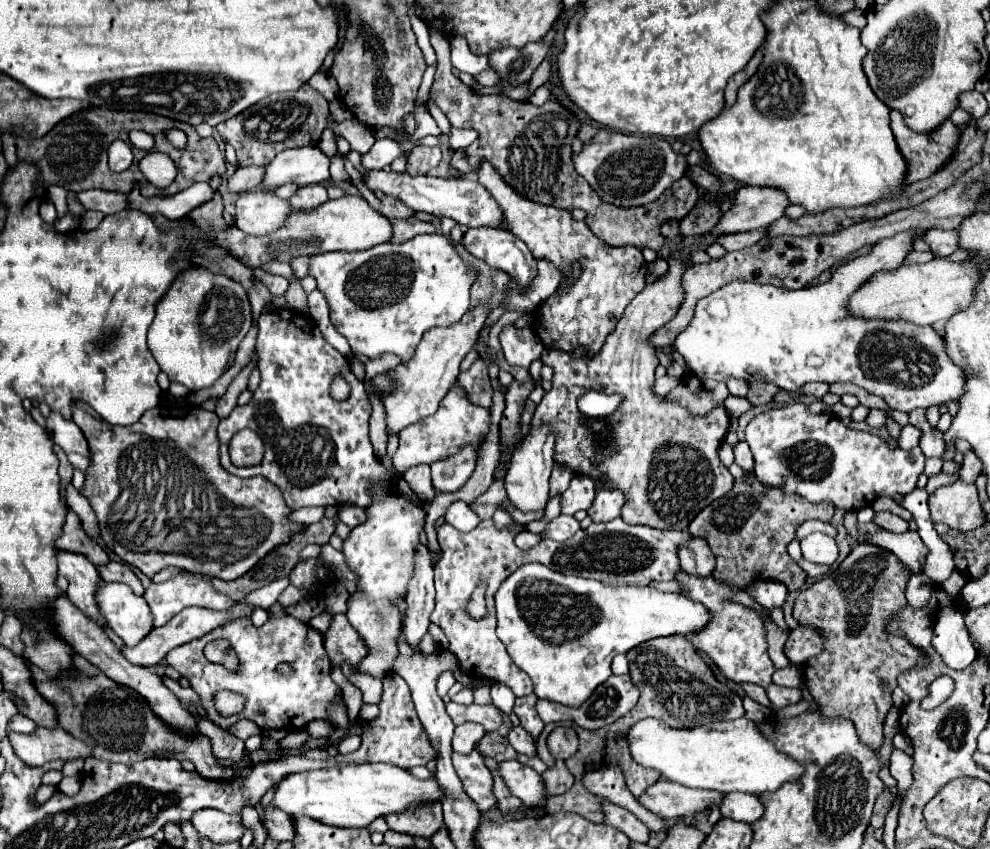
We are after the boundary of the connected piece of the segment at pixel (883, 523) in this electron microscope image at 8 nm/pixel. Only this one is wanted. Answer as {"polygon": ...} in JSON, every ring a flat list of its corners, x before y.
{"polygon":[[877,512,873,516,873,524,881,526,883,530,891,530,891,532,907,532,909,530,909,524,907,520,891,514,891,512]]}

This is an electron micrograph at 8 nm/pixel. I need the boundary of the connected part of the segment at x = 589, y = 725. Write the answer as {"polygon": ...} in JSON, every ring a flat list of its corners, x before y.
{"polygon":[[611,674,609,680,605,680,605,684,599,684,599,686,595,688,595,692,589,696,589,700,587,700,581,708,569,708,569,706,561,706,561,704,547,702,547,700,539,700,539,702,537,702,537,712,539,712,539,716,541,716,541,720,543,720,545,724,571,720,571,722,575,722,575,724,581,726,581,728,597,730,597,728,609,726,609,724,613,724,615,720,619,720,621,716,625,716,625,714,637,704,637,700,639,700,639,690,637,690,637,686,631,682,631,676,629,676,629,674,623,674,623,676]]}

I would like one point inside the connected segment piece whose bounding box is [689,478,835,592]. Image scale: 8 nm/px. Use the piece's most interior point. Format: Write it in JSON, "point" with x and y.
{"point":[748,530]}

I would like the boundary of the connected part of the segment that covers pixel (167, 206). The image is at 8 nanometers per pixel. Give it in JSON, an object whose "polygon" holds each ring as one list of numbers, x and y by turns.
{"polygon":[[193,184,187,190,181,190,175,196,169,198,143,198,139,190,131,190,129,194,129,206,127,210,139,210,145,214,163,214,169,220,181,220,185,218,193,208,201,206,203,202,213,198,213,190,209,184]]}

